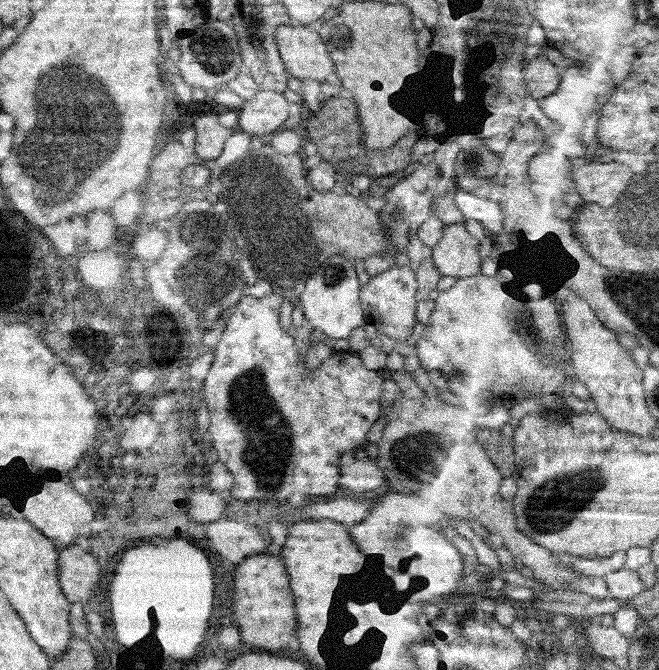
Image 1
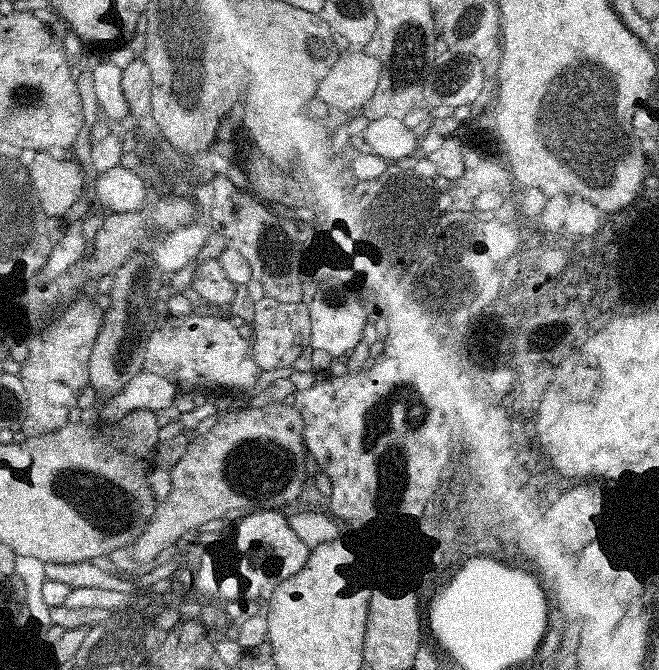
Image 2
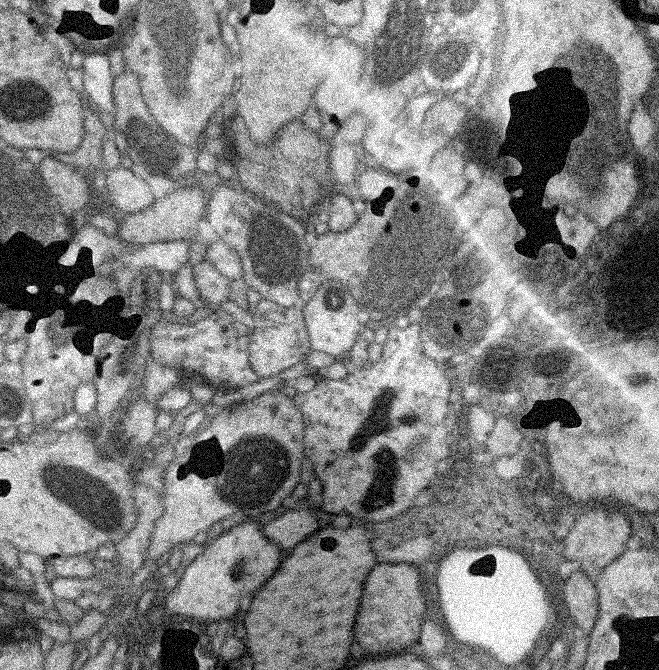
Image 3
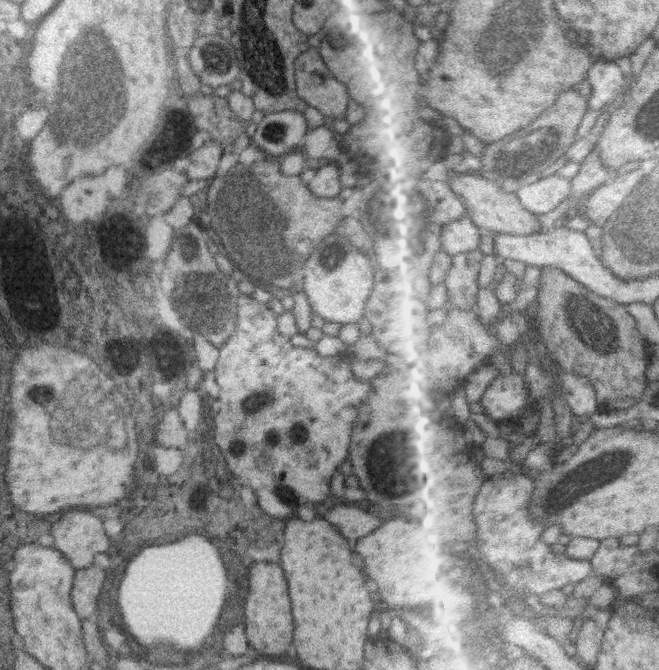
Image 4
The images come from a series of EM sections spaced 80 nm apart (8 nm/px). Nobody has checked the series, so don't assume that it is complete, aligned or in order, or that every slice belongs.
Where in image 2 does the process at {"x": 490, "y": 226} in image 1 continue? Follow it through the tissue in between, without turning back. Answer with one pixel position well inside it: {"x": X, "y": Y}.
{"x": 183, "y": 246}

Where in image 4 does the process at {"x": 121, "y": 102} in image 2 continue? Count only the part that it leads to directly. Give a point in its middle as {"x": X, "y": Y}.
{"x": 607, "y": 80}

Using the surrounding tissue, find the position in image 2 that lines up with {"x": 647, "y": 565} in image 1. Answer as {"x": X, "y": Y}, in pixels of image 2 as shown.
{"x": 21, "y": 575}

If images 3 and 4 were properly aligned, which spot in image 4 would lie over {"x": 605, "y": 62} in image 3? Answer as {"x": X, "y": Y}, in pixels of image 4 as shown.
{"x": 67, "y": 61}

